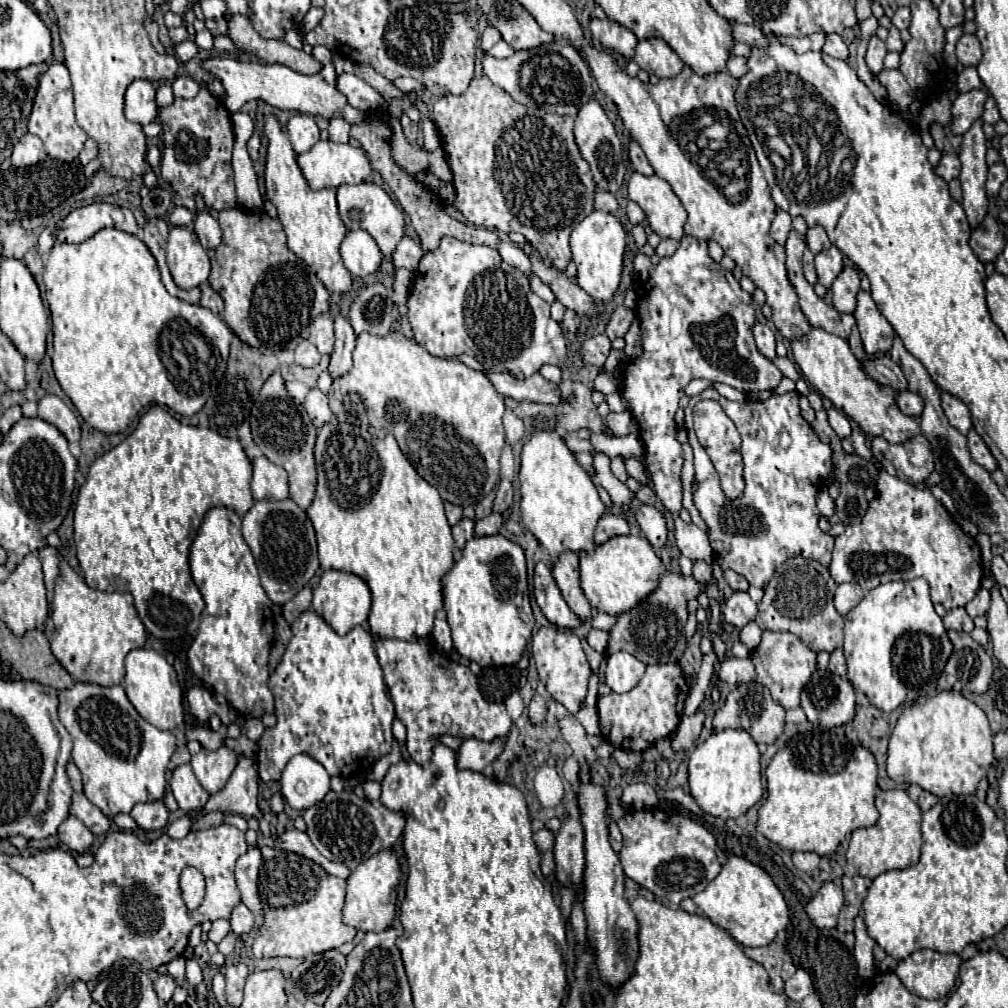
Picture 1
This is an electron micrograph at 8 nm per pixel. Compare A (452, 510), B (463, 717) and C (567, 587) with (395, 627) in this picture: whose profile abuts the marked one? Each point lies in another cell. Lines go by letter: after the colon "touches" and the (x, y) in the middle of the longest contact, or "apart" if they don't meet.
A: touches (445, 514)
B: touches (399, 638)
C: apart

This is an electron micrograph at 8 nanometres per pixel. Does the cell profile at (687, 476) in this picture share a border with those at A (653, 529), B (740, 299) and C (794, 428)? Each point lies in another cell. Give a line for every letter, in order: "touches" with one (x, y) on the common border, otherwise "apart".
A: apart
B: touches (680, 474)
C: touches (694, 475)

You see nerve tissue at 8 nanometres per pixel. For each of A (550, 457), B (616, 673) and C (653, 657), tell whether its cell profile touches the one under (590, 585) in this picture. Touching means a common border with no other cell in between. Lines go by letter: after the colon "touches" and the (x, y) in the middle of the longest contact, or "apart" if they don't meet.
A: touches (587, 550)
B: apart
C: touches (643, 597)

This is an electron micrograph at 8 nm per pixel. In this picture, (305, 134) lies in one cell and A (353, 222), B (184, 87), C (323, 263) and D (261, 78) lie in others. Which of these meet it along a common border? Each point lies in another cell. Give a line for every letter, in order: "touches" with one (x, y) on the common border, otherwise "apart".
A: apart
B: apart
C: touches (289, 141)
D: touches (307, 113)

